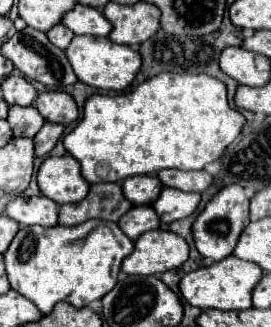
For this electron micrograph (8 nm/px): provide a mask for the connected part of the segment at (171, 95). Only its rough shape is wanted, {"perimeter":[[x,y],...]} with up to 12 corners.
{"perimeter":[[225,84],[93,94],[63,138],[91,182],[203,170],[241,134]]}

